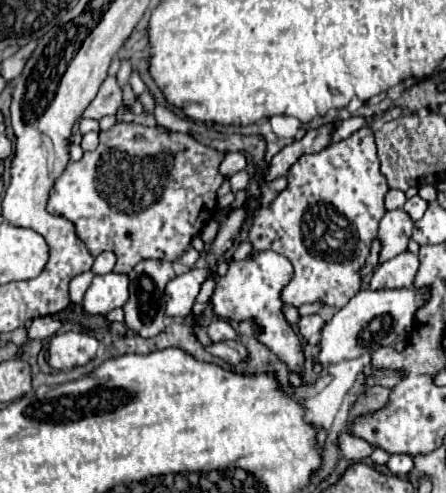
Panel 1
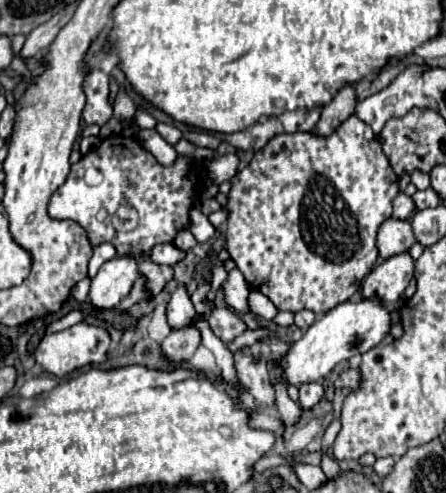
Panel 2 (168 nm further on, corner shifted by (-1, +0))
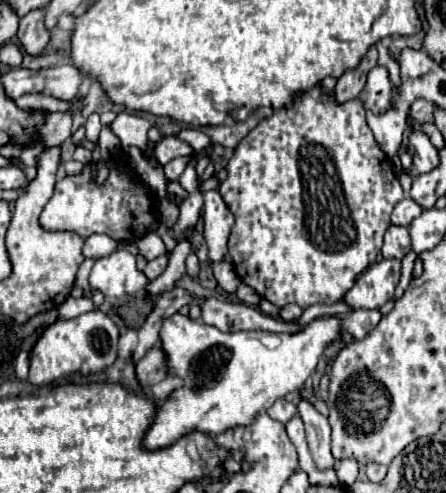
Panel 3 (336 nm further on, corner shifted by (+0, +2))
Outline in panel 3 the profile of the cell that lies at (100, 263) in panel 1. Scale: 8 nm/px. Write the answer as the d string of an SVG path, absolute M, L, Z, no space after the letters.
M95 233L95 235L91 235L91 237L85 239L83 255L85 255L85 257L95 257L95 259L99 259L99 257L111 255L115 249L117 249L117 243L115 243L111 237Z

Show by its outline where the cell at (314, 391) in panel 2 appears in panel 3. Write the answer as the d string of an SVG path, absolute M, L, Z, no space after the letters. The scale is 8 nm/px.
M299 401L299 415L305 423L307 443L311 457L317 465L317 469L333 469L335 459L331 455L331 427L327 417L323 417L315 407L311 407L307 401Z

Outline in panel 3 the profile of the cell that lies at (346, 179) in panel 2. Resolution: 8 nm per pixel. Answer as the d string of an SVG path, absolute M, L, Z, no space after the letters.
M315 85L313 89L295 95L291 105L277 109L269 117L261 119L235 147L233 157L227 163L227 173L229 173L227 179L219 185L219 193L225 199L231 213L235 215L235 225L231 229L231 235L229 235L229 255L233 259L235 273L241 277L243 283L253 287L259 295L263 295L265 299L269 299L277 307L283 307L287 303L297 303L301 309L305 309L313 303L325 303L325 305L337 303L345 295L345 291L349 291L353 287L357 275L361 275L371 263L375 263L377 255L381 253L383 235L385 235L387 227L391 225L391 221L389 221L391 211L405 197L405 193L399 185L399 179L393 173L391 159L379 149L379 145L377 145L377 141L375 141L375 137L365 121L363 103L359 99L337 103L335 93L329 93L329 97L325 101L321 85Z

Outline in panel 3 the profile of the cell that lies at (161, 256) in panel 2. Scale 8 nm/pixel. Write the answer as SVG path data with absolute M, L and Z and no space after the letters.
M155 231L145 233L145 235L137 241L137 247L139 247L141 255L143 255L147 261L151 261L151 259L155 259L155 257L159 257L159 255L165 253L165 243L161 241L161 237L159 237Z

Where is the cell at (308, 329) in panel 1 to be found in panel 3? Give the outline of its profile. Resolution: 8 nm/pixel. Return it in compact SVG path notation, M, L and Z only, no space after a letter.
M287 303L285 307L279 307L279 317L283 321L287 321L287 323L297 321L301 317L301 313L303 313L303 309L299 305L295 305L295 303Z

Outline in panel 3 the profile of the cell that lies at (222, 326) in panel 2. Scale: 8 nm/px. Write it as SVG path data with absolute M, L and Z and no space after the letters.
M205 297L201 303L201 317L207 325L217 327L219 331L245 331L245 329L263 329L263 331L299 331L305 325L301 323L283 323L281 319L267 317L263 311L257 311L245 303L227 303L215 297Z

